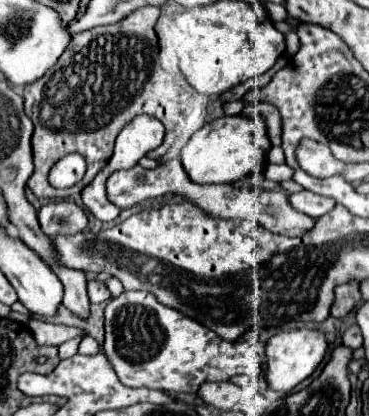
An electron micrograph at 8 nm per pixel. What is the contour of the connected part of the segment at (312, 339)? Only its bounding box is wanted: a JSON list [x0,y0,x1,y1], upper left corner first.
[264,327,326,393]

